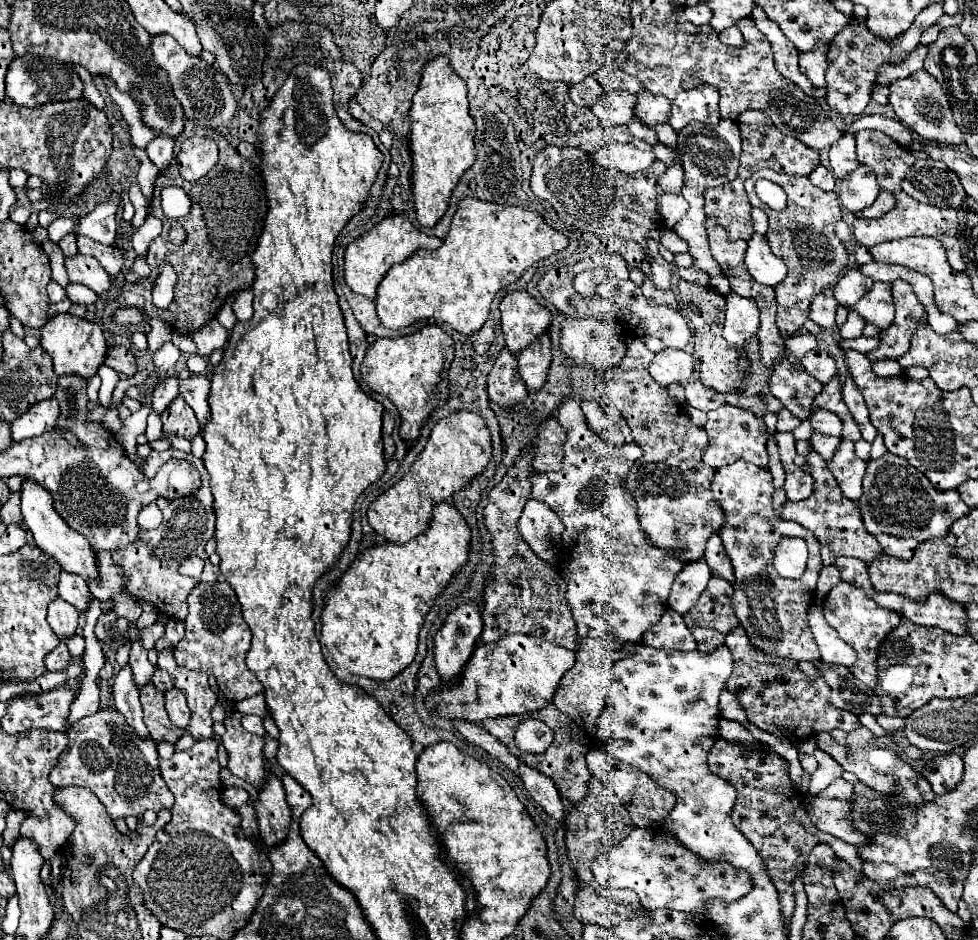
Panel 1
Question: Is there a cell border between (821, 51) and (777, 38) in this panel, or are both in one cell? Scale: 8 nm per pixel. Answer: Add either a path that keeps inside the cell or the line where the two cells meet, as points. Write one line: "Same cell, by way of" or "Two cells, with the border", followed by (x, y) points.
Two cells, with the border (800, 52), (798, 61), (799, 68), (801, 69), (801, 72), (811, 81), (811, 84), (813, 84), (814, 89)

